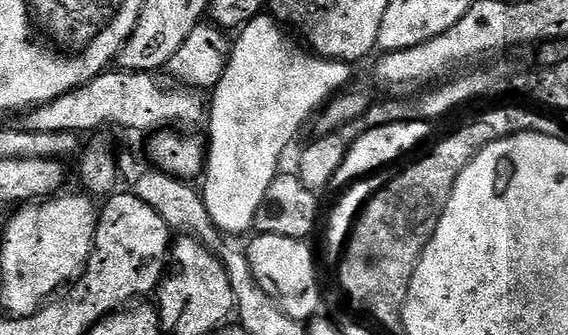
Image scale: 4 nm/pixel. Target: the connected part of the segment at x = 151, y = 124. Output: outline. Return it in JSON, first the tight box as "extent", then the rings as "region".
{"extent":[23,69,206,133],"region":[[[109,69],[86,85],[49,103],[29,110],[23,126],[38,133],[96,131],[99,127],[125,127],[128,131],[155,133],[165,129],[196,129],[206,119],[206,99],[199,90],[187,85],[163,87],[157,76],[143,71]]]}

